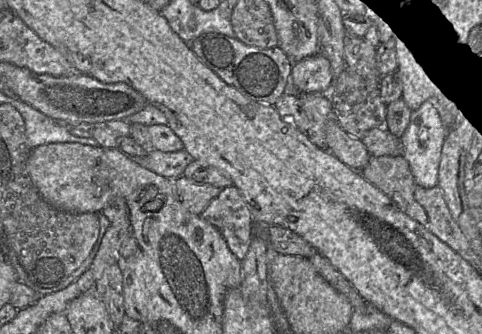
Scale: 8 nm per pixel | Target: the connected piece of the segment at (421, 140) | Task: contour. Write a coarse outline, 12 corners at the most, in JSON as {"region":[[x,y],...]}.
{"region":[[439,101],[424,102],[400,138],[423,188],[439,183],[449,134]]}

